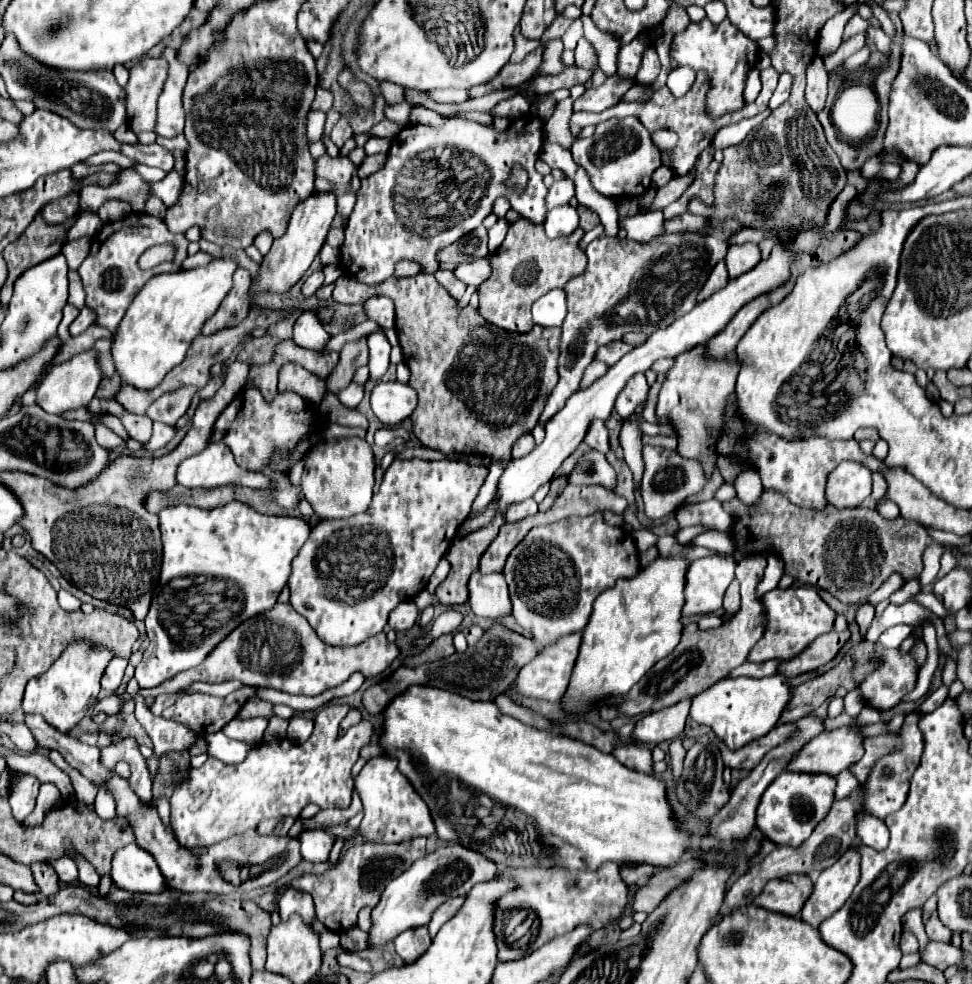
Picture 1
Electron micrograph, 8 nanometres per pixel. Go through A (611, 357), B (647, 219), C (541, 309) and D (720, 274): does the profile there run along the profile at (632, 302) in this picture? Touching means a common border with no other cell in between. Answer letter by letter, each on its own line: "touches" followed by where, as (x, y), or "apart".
A: touches (606, 343)
B: touches (644, 242)
C: touches (566, 306)
D: touches (707, 279)

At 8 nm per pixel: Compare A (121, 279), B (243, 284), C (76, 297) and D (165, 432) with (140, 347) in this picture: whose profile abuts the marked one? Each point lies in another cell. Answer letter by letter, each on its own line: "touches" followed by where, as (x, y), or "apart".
A: touches (141, 289)
B: touches (221, 302)
C: apart
D: apart

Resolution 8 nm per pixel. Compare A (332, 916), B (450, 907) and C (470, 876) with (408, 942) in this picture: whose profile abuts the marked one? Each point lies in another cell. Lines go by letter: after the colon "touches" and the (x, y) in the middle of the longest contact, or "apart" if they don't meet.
A: apart
B: touches (428, 932)
C: touches (406, 929)

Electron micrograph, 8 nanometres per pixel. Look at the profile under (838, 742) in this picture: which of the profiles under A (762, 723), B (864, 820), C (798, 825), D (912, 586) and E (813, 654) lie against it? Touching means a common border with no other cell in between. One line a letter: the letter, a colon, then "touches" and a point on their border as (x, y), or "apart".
A: apart
B: apart
C: touches (810, 772)
D: apart
E: apart

